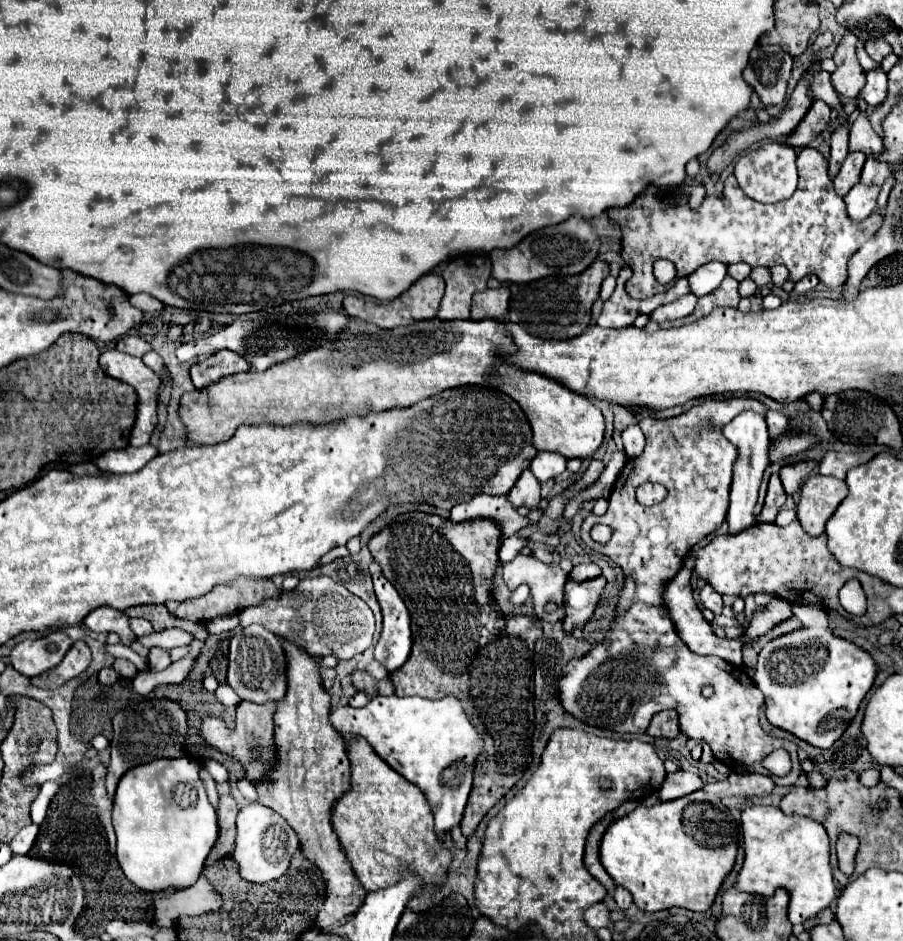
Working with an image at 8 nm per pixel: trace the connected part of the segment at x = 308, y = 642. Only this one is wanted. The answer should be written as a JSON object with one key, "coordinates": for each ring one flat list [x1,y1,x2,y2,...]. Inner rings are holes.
{"coordinates":[[321,576,321,578,305,578,291,592,283,592,279,600,267,600,259,606,245,608,239,614,241,628,251,624,261,624,277,636,301,646,309,656,323,658,335,656,339,660,349,660,355,654,365,652,373,642,375,618,371,608,351,594,343,584]]}

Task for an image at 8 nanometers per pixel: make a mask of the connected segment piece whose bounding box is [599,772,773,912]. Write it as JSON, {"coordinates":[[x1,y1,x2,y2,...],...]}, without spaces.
{"coordinates":[[733,772,727,780,723,782,713,782,703,786,701,790,695,790,679,800,671,802,659,802,655,806,645,806,639,804,631,814,623,816,615,824,609,826,601,840,601,864,607,870,607,874,623,888,627,888,633,894,633,902,645,910,645,912,657,912,657,910,667,910,673,906,681,906,693,912,705,912,713,906,713,900,727,878,727,874,733,870,735,860,737,860,737,820,733,814,723,806,721,798,723,796,737,796,745,794,745,786,753,784,765,784,767,794,773,790,773,780,769,776,759,776,759,774,737,774]]}

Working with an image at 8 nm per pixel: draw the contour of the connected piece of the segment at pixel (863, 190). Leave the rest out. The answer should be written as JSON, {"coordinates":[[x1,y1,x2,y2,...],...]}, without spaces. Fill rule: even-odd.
{"coordinates":[[863,182,855,184,845,196,845,204,847,204,849,216,853,220,867,218,877,206,879,192,881,192,881,186,865,186]]}

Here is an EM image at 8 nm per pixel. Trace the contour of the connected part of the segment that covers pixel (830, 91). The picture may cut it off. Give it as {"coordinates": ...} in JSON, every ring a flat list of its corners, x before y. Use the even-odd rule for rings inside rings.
{"coordinates":[[825,70,819,72,819,76,813,80,811,84,811,96,813,98,819,98,819,100,825,100,831,108,837,110,837,114,843,118,843,106,839,102,839,96,835,92,835,88,831,86,831,80,829,80,829,74]]}

